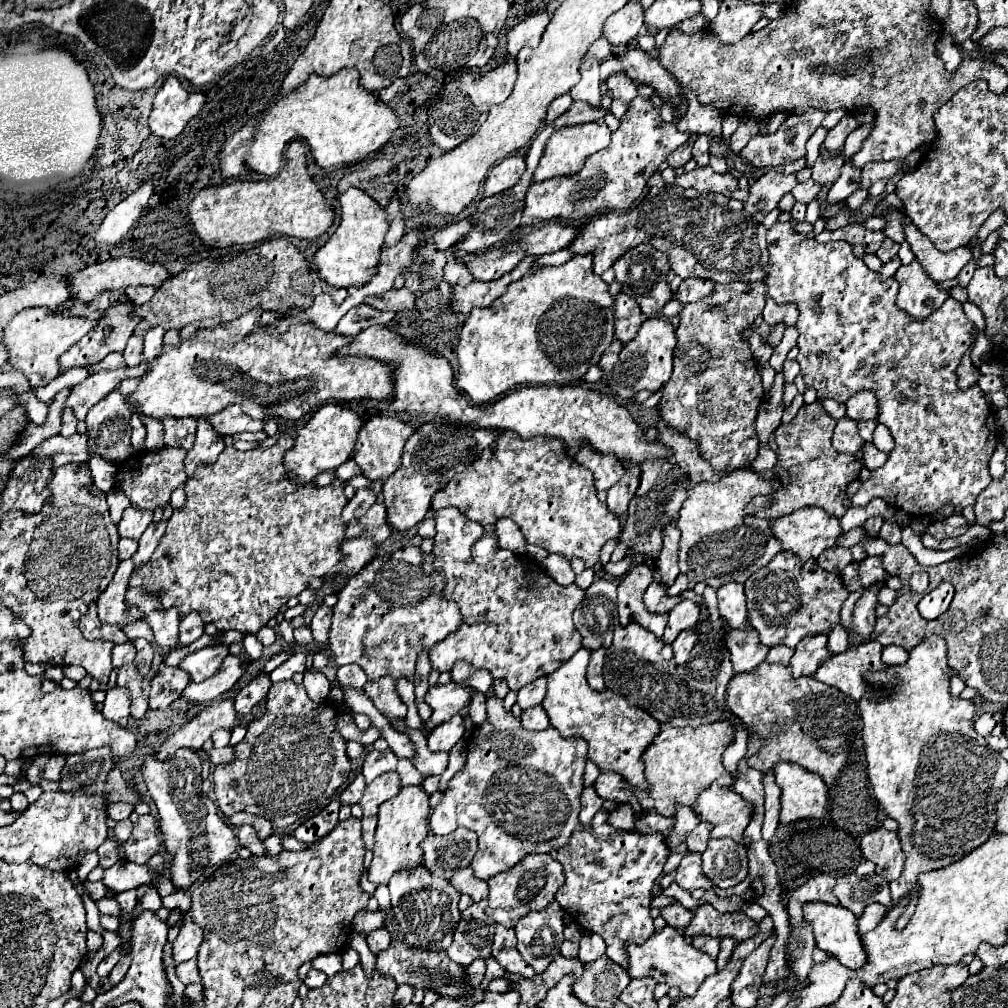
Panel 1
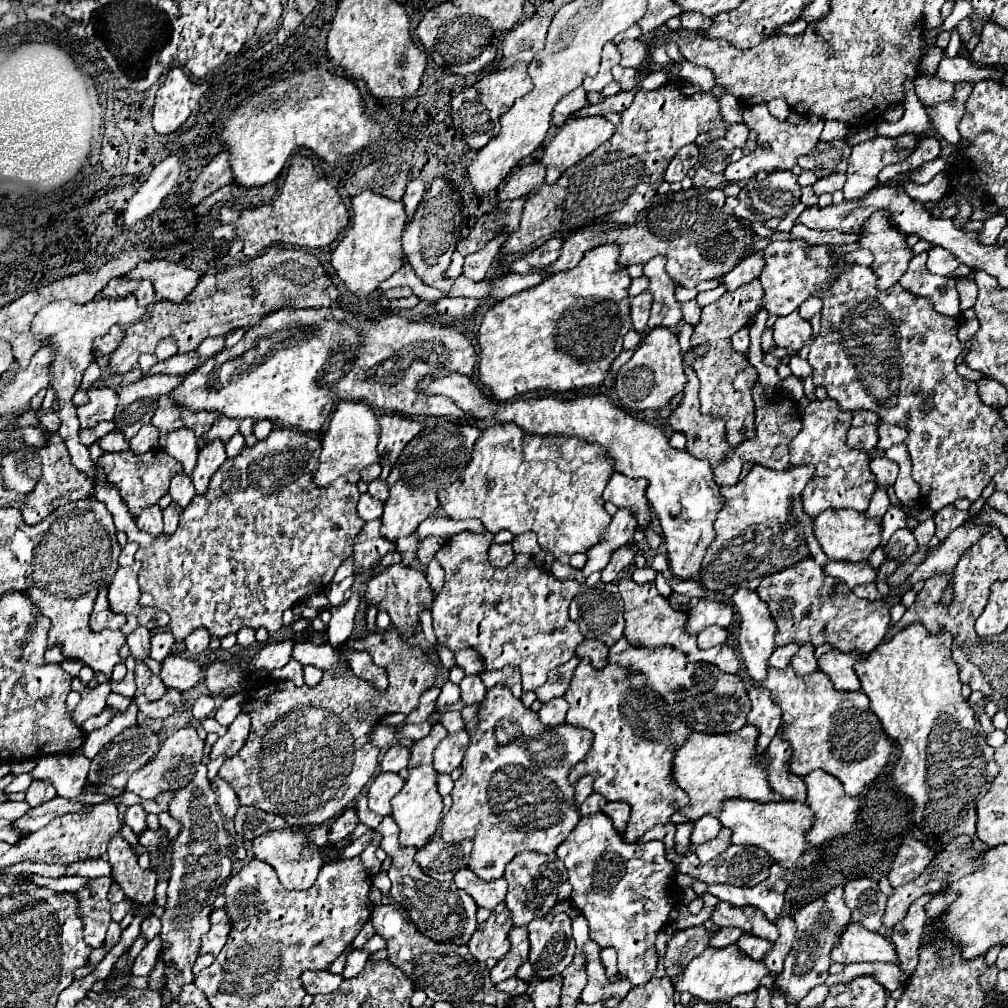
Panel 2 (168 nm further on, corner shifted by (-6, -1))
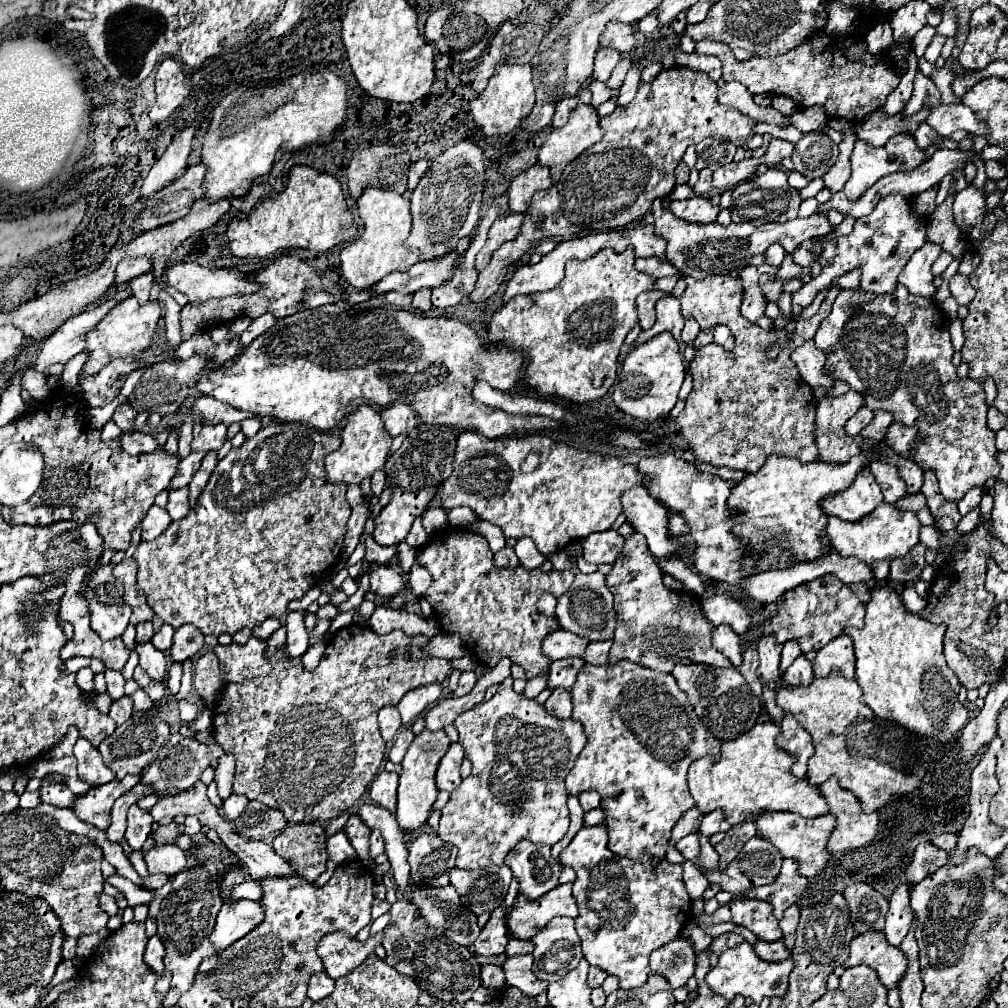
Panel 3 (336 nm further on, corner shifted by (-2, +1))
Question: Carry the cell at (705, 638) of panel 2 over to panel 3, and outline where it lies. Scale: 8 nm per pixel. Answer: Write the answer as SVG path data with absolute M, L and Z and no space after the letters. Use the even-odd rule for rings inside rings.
M718 625L712 631L712 647L724 653L734 667L742 663L742 649L740 649L740 637L726 625Z

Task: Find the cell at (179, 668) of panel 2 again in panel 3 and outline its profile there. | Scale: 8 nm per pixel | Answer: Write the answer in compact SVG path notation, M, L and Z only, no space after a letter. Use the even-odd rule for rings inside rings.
M136 643L136 653L140 655L140 667L156 681L164 681L166 675L166 655L158 651L152 643L138 645Z

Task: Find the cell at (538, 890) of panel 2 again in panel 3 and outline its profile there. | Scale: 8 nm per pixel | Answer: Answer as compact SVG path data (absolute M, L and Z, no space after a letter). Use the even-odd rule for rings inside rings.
M520 841L508 855L506 855L506 861L504 861L512 873L514 873L514 879L518 879L518 895L530 899L530 901L536 901L540 899L542 895L546 895L548 891L552 891L556 885L558 885L558 877L562 873L562 865L552 857L552 847L550 845L534 845L530 841Z

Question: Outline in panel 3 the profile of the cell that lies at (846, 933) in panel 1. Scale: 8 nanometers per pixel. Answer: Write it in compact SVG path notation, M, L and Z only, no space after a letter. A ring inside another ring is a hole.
M866 931L864 935L856 935L850 943L850 957L844 967L856 967L862 963L872 967L886 987L896 987L906 971L906 955L890 945L880 931Z

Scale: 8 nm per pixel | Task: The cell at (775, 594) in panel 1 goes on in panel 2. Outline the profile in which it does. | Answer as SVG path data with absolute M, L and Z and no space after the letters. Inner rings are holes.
M812 557L776 575L764 577L756 591L778 623L778 645L812 643L814 647L818 647L830 643L832 647L846 653L870 653L884 639L890 627L890 611L884 601L866 601L852 597L852 591L842 581L824 575L822 567L816 565Z

